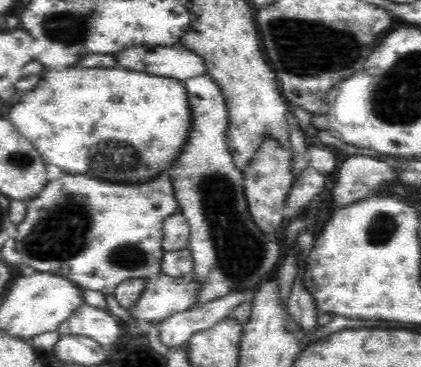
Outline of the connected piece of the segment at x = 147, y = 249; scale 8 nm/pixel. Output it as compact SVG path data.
M166 172L166 174L160 174L154 182L148 182L148 184L132 184L132 186L128 186L128 184L110 184L110 182L102 182L102 180L94 180L94 178L90 178L90 176L84 176L84 174L64 174L64 176L58 178L58 180L50 180L46 186L44 186L44 190L38 194L34 199L27 201L27 214L26 218L18 224L17 227L17 236L15 237L15 249L21 254L22 260L24 260L24 264L28 264L28 266L32 266L32 268L36 268L36 270L40 270L40 272L48 272L48 268L50 270L56 270L56 272L50 272L50 273L56 273L58 276L66 277L66 280L74 281L74 284L78 285L78 288L82 288L82 290L90 289L90 290L99 290L105 295L113 294L114 289L121 284L122 281L128 281L129 278L143 278L143 279L150 279L154 276L157 276L158 274L161 274L161 266L162 266L162 259L163 254L166 252L166 250L163 250L163 234L164 231L162 230L162 224L163 220L172 216L172 214L176 214L176 208L178 208L178 201L175 197L175 190L172 184L172 180L170 180L169 173Z

